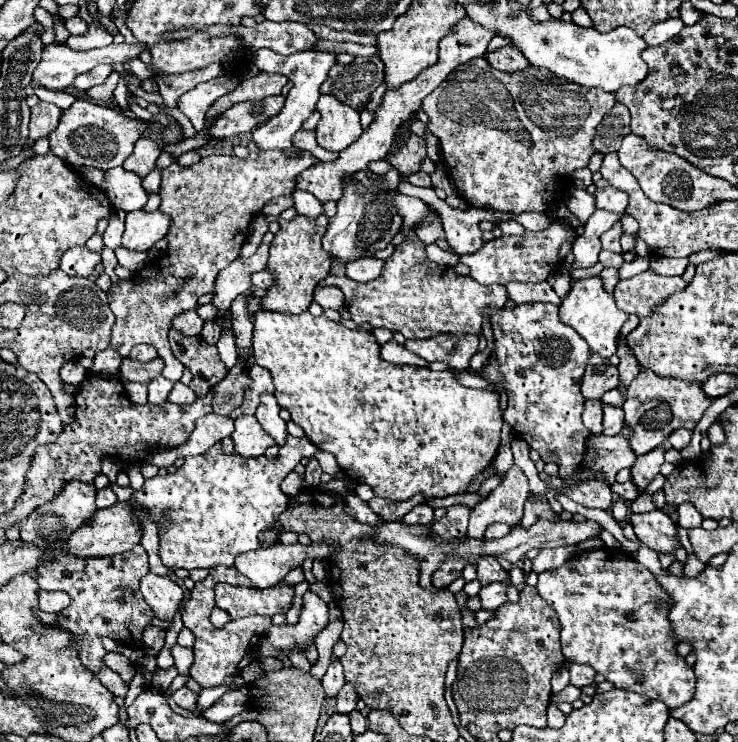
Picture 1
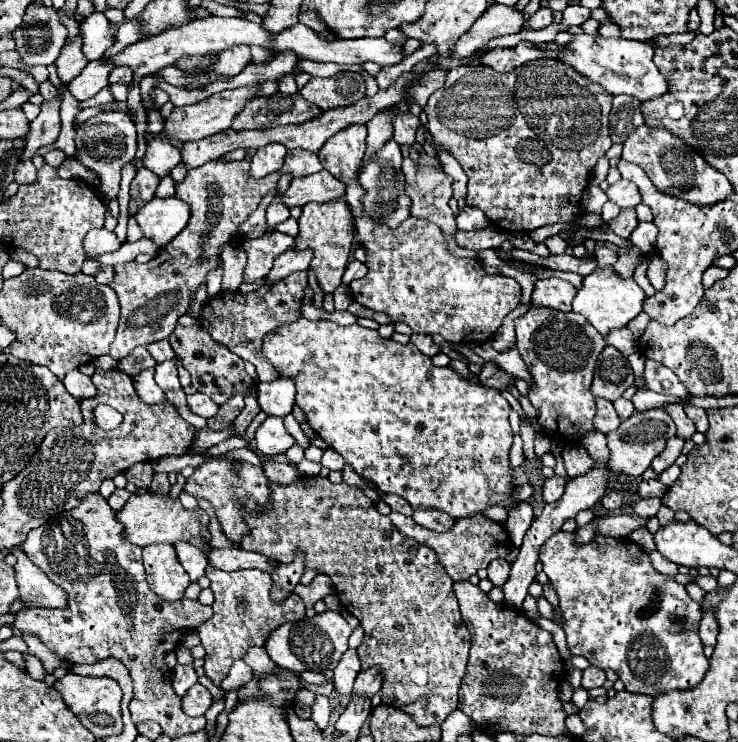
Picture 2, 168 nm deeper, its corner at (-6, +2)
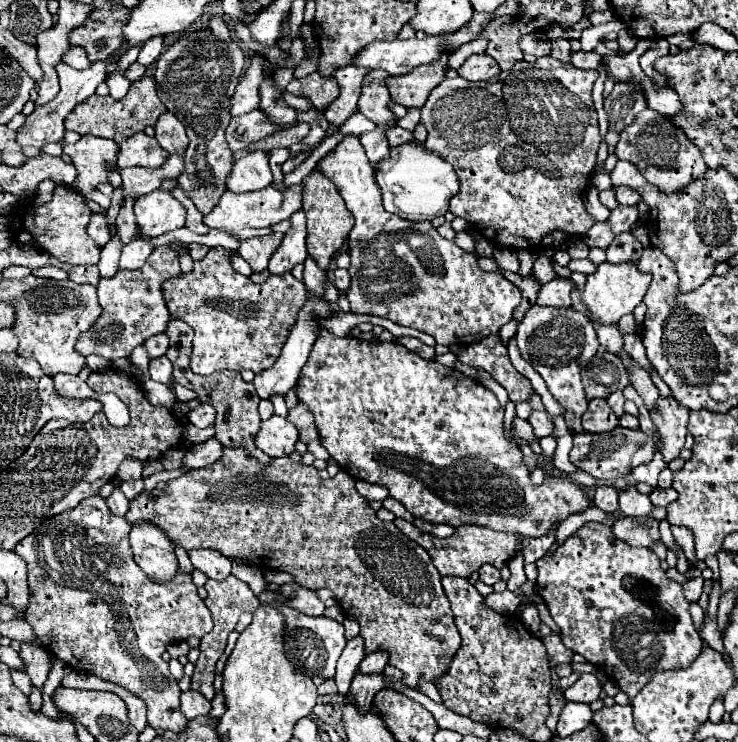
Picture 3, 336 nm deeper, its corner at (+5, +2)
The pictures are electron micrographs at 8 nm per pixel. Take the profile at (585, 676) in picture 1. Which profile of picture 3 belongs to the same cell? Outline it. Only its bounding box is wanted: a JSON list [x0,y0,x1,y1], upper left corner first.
[564,673,600,703]

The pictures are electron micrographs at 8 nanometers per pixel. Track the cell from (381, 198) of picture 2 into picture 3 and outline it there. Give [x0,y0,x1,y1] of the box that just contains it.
[360,125,390,173]

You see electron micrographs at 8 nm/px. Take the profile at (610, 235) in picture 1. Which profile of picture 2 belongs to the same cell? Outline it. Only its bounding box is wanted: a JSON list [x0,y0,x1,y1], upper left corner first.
[609,209,639,239]

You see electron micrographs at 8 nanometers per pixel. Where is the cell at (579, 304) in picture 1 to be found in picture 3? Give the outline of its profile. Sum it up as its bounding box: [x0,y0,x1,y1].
[582,263,652,325]

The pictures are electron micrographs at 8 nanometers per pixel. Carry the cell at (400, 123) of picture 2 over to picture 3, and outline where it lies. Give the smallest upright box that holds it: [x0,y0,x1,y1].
[358,83,396,125]

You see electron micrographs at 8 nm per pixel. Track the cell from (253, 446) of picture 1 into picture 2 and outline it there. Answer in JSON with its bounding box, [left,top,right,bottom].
[255,417,295,457]

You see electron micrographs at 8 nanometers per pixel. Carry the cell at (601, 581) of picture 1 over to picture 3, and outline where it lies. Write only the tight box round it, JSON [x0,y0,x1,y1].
[536,523,702,699]

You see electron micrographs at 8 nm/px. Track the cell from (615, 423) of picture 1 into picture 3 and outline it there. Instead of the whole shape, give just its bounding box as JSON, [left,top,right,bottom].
[606,391,626,417]

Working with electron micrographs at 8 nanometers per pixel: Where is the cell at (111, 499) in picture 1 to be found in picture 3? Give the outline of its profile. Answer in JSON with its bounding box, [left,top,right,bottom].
[106,487,128,515]

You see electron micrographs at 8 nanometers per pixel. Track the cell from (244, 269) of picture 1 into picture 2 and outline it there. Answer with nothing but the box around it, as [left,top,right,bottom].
[243,231,295,281]

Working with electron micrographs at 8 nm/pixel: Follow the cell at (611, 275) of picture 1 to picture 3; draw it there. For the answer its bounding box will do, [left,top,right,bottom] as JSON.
[606,231,642,265]

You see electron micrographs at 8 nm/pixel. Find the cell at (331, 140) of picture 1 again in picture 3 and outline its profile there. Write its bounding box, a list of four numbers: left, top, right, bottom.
[318,135,520,345]

